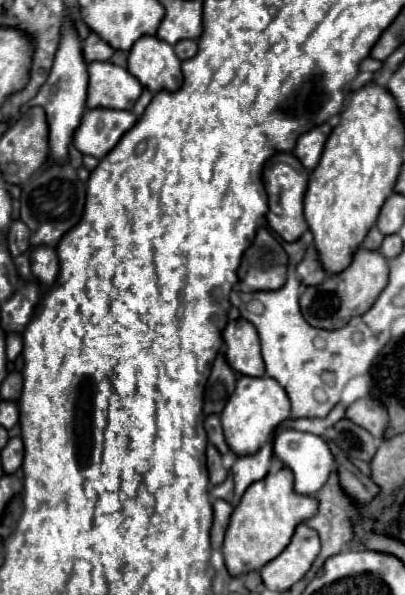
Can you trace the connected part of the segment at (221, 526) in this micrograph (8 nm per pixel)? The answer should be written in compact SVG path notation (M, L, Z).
M215 499L213 501L213 527L211 527L211 547L215 551L219 551L223 547L223 535L227 531L229 525L229 517L233 513L233 507L223 501L223 499Z

